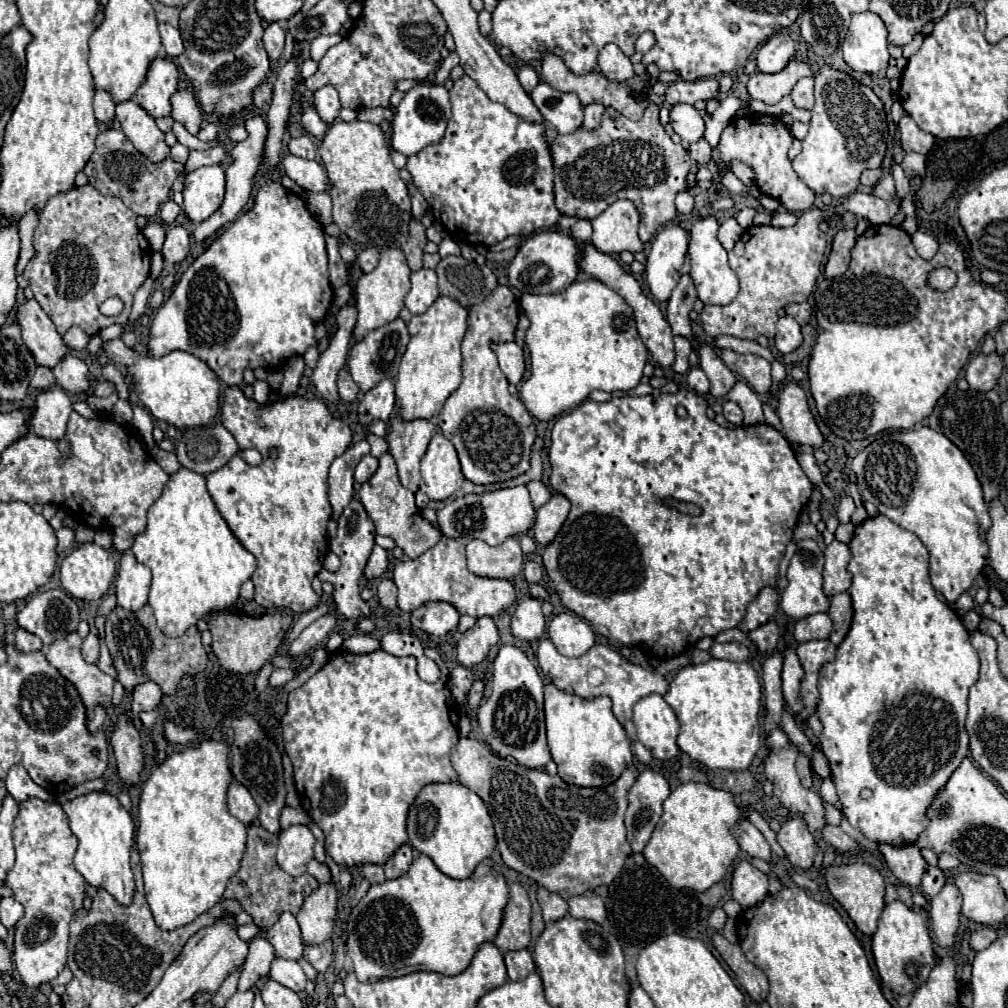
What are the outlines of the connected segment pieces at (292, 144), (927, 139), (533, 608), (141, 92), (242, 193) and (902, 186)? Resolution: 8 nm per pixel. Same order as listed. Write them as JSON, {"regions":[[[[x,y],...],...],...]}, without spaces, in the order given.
{"regions":[[[[304,134],[304,136],[300,136],[300,138],[290,138],[288,150],[290,150],[294,156],[302,156],[302,158],[308,158],[308,160],[314,160],[314,158],[316,158],[316,146],[314,146],[312,140],[308,138],[308,134]]],[[[908,114],[902,116],[902,120],[898,122],[898,128],[900,128],[900,144],[906,154],[908,152],[920,152],[920,154],[930,152],[934,144],[934,136],[922,132]]],[[[524,598],[512,614],[512,634],[520,640],[538,640],[546,630],[546,620],[540,610],[540,600]]],[[[154,58],[144,84],[134,94],[134,100],[154,118],[170,114],[170,96],[178,86],[178,68],[172,60]]],[[[250,116],[244,120],[244,128],[248,132],[248,138],[238,142],[232,150],[230,150],[230,166],[226,168],[226,196],[224,196],[224,202],[220,206],[220,210],[216,210],[208,220],[200,222],[194,230],[194,238],[196,240],[204,240],[208,238],[210,234],[214,234],[218,228],[222,228],[224,224],[228,222],[234,222],[238,218],[238,214],[242,212],[244,204],[248,202],[250,194],[252,194],[252,186],[254,186],[254,176],[258,172],[258,166],[262,162],[262,156],[264,156],[264,142],[266,142],[266,136],[268,136],[268,124],[262,116]]],[[[894,164],[894,168],[892,168],[892,176],[894,176],[894,180],[896,180],[896,194],[898,194],[900,198],[904,198],[906,192],[910,190],[910,182],[908,182],[906,174],[902,172],[900,164]]]]}

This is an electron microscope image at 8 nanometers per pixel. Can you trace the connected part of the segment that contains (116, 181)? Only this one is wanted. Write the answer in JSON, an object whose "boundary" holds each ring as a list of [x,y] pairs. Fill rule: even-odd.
{"boundary":[[[106,130],[96,138],[96,150],[84,166],[84,174],[88,182],[104,196],[120,198],[128,208],[132,208],[138,216],[154,218],[160,210],[160,204],[168,200],[170,190],[184,164],[174,162],[170,156],[162,162],[152,162],[144,154],[140,154],[132,142],[124,136],[122,130]],[[96,172],[96,174],[94,174]]]}

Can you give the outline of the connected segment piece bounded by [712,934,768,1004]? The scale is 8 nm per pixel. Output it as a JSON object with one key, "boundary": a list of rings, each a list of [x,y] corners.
{"boundary":[[[722,934],[712,936],[714,948],[720,952],[724,962],[730,966],[730,970],[736,974],[736,980],[740,986],[750,994],[750,998],[758,1004],[762,1004],[768,996],[768,978],[762,970],[758,970],[752,962],[746,960],[738,944],[730,944]]]}

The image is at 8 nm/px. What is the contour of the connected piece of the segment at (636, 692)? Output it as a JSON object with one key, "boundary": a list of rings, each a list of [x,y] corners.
{"boundary":[[[542,638],[536,648],[536,660],[538,660],[538,666],[544,672],[544,676],[564,692],[578,694],[582,698],[608,696],[612,700],[614,716],[620,722],[626,722],[632,718],[632,708],[640,698],[644,698],[652,692],[666,694],[666,690],[668,690],[668,682],[662,674],[628,662],[620,652],[616,652],[608,644],[594,644],[584,656],[570,658],[570,656],[560,654],[548,638]]]}

